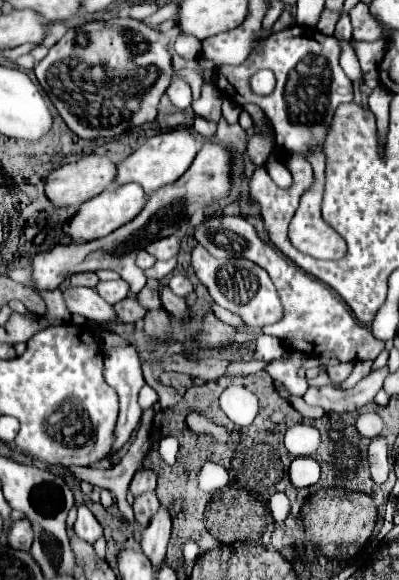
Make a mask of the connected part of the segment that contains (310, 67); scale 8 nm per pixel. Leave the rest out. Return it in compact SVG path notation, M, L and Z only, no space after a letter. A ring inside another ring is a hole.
M291 26L277 34L271 34L261 44L255 44L249 58L241 66L217 68L215 86L237 106L261 106L261 110L267 114L275 128L277 146L289 152L305 154L305 158L313 166L313 172L323 174L323 142L327 138L333 114L339 104L351 102L351 80L341 70L339 56L341 46L335 36L325 36L309 26ZM261 68L269 68L275 72L277 86L273 96L255 96L249 90L249 78Z

